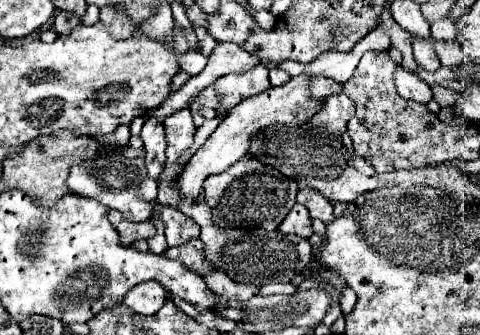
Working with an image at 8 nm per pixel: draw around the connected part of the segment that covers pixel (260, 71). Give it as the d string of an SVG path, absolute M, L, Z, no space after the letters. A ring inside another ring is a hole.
M259 64L243 74L228 74L219 78L215 82L215 86L221 96L222 106L216 110L217 115L226 116L241 100L261 94L267 88L271 88L267 74L269 74L269 70L263 64Z

